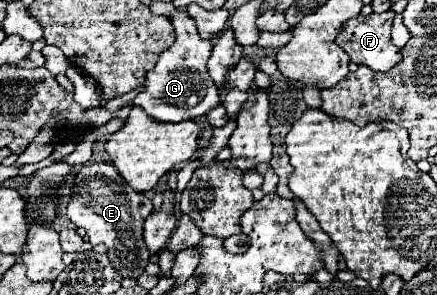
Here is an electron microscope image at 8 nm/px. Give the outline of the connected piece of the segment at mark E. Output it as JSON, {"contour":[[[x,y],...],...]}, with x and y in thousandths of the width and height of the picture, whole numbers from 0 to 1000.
{"contour":[[[201,549],[178,569],[178,590],[169,603],[165,664],[156,671],[156,739],[197,780],[197,800],[211,834],[243,827],[252,895],[275,922],[279,942],[316,942],[330,929],[334,902],[343,895],[348,861],[334,841],[334,820],[325,807],[330,786],[330,746],[352,712],[348,678],[302,644],[284,603],[265,583],[256,556],[243,549]]]}

